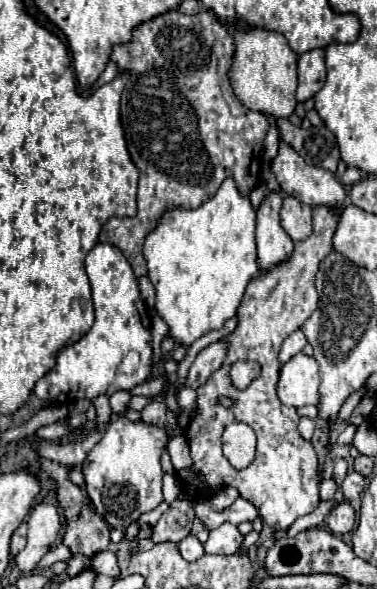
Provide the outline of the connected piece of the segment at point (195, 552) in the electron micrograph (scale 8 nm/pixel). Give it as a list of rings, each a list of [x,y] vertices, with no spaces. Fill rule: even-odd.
[[[194,534],[186,536],[186,538],[178,544],[178,548],[180,548],[182,558],[188,560],[188,562],[194,562],[194,560],[198,560],[198,558],[204,554],[204,546],[198,542],[198,538],[196,538]]]

